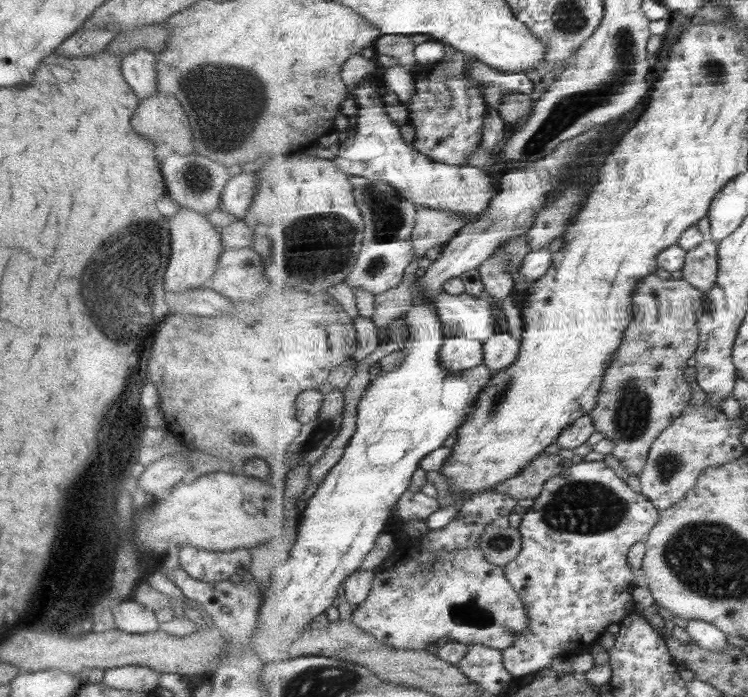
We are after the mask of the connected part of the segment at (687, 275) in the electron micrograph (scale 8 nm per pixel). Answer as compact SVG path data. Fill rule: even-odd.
M706 237L697 248L686 251L683 278L703 292L715 287L720 270L718 250L719 242Z

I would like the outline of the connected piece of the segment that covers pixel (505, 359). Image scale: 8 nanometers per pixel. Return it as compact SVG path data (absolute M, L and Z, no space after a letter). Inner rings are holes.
M503 309L496 313L497 319L499 319L500 331L483 343L484 364L495 372L513 364L517 360L521 348L519 340L509 332L507 314Z

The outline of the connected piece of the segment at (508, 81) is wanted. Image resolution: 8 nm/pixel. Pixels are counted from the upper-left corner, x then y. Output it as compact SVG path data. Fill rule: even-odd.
M479 60L471 62L471 77L482 88L485 103L491 108L499 108L500 100L512 92L528 96L534 93L535 84L527 74L499 71Z

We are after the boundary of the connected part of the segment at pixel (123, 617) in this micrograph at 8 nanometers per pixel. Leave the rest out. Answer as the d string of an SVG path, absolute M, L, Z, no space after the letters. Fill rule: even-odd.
M131 599L124 600L112 608L112 619L115 629L135 634L153 632L159 624L152 610Z

